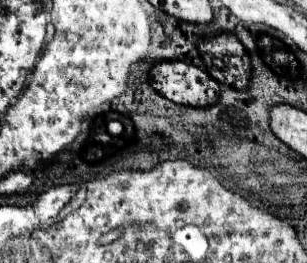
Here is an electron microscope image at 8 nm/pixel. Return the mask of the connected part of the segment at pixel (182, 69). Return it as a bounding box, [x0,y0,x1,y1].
[149,61,219,107]

